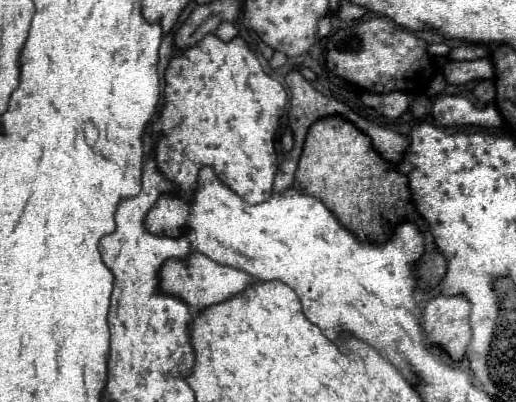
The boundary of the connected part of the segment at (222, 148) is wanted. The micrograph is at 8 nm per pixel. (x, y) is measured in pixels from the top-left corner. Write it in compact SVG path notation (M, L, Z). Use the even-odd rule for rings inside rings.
M209 33L197 45L177 49L165 69L165 105L159 119L153 123L157 169L189 199L195 189L197 169L209 165L217 171L217 177L247 203L263 203L273 195L273 179L277 171L273 139L285 105L285 87L263 71L257 55L243 37L221 41L217 35Z

